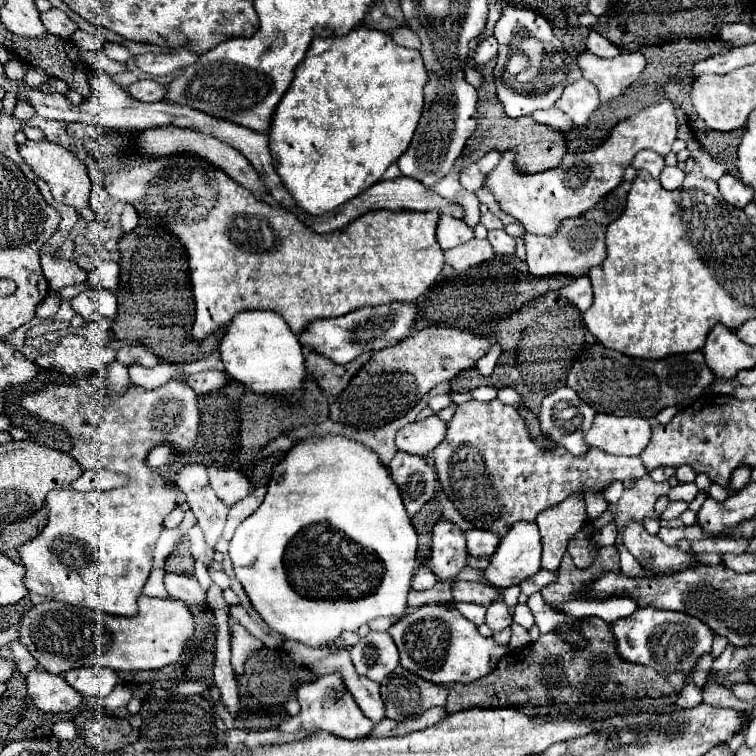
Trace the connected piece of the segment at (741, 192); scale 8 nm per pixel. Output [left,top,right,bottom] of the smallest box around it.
[719,175,753,209]

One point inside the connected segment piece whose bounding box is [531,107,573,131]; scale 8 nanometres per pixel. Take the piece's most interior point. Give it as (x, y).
(552, 117)

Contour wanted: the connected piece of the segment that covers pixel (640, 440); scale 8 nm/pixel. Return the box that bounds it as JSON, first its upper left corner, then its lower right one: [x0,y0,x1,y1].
[585,413,651,455]

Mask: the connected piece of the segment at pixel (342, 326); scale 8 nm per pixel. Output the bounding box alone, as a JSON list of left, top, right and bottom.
[299,301,421,363]

